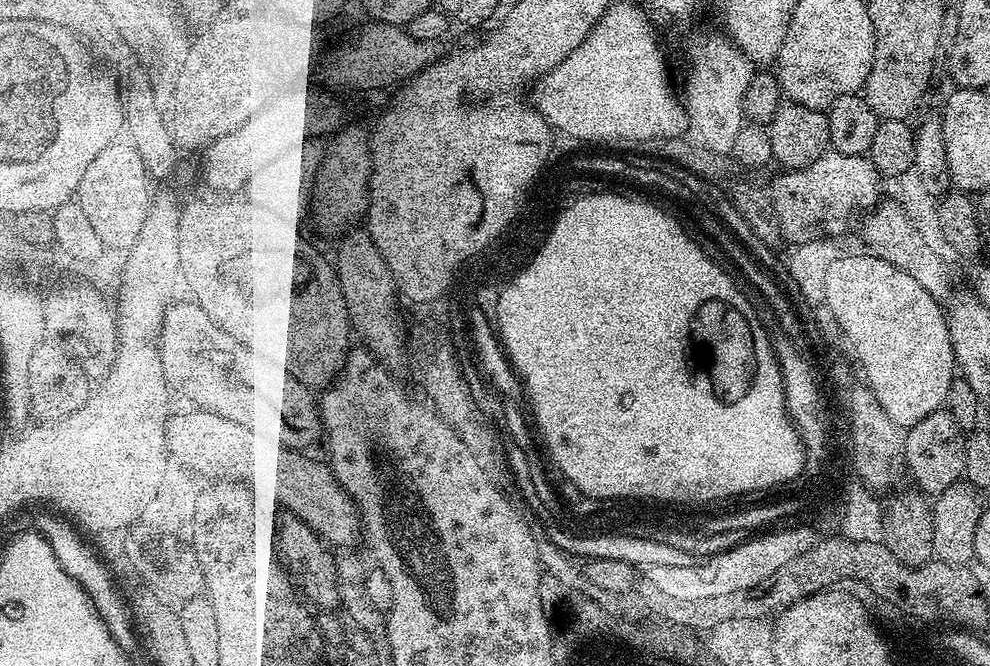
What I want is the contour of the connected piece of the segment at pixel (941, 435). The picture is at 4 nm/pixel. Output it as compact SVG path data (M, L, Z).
M947 410L931 412L905 431L907 475L928 495L937 497L946 486L954 486L964 475L966 432Z

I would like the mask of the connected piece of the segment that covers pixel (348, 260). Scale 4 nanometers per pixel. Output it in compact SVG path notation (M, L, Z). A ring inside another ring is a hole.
M367 231L349 234L348 241L334 257L334 267L341 282L351 323L356 332L358 330L364 335L363 343L384 362L388 362L391 356L396 356L399 352L401 355L406 344L406 332L403 327L400 329L400 312L396 309L398 289L392 282L392 275L382 254L372 244Z

